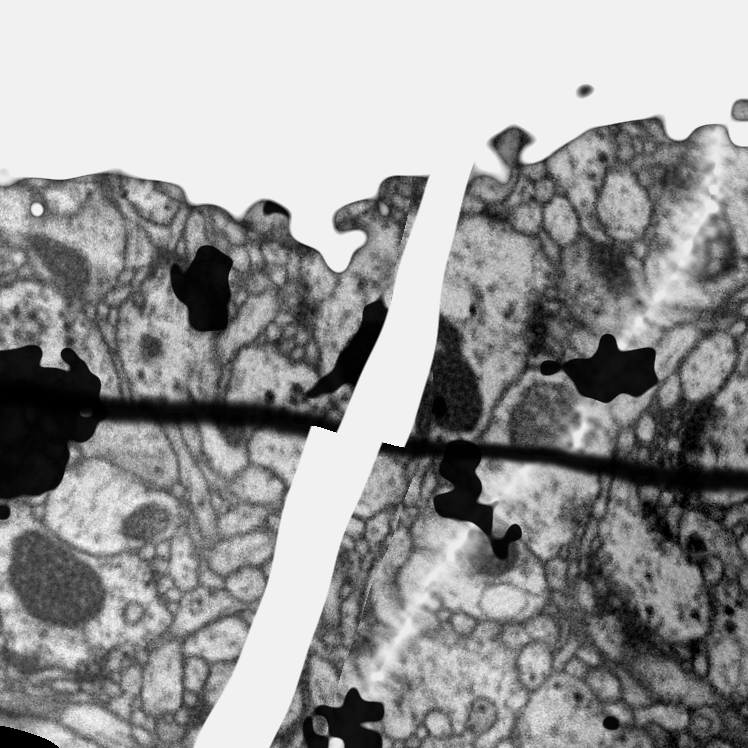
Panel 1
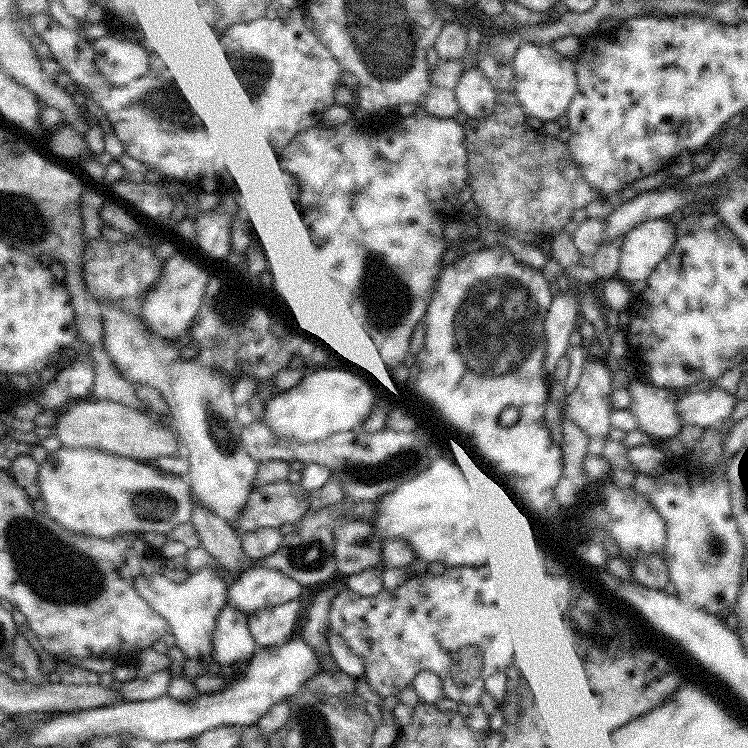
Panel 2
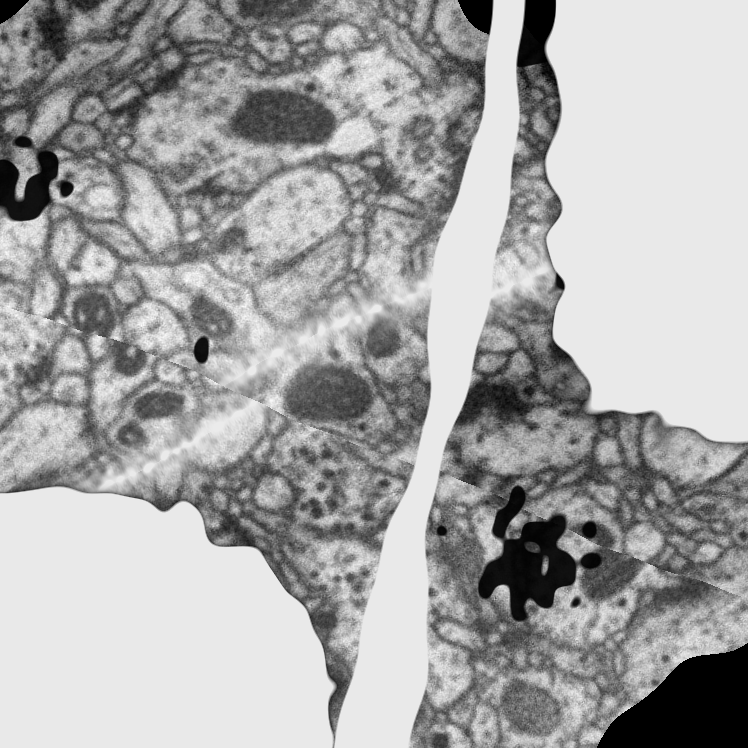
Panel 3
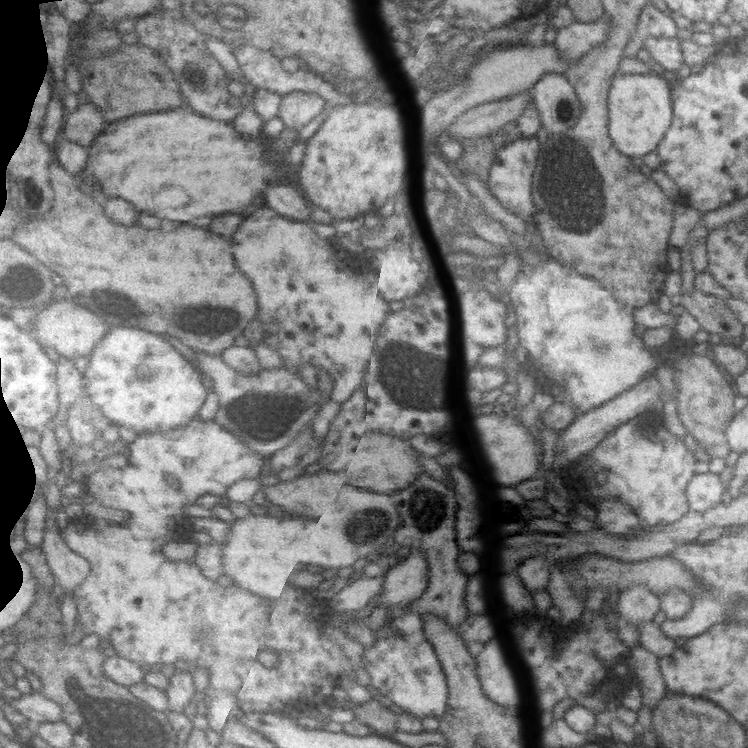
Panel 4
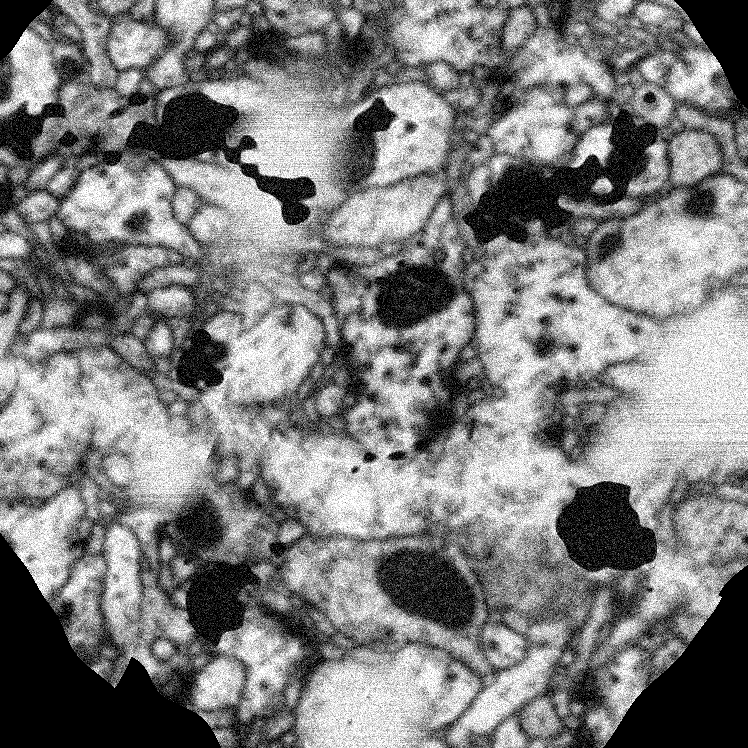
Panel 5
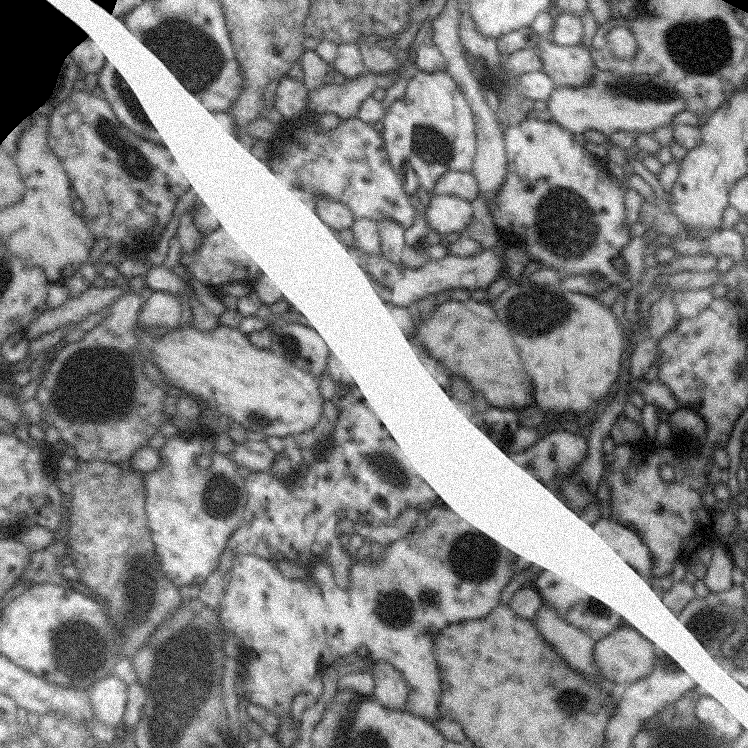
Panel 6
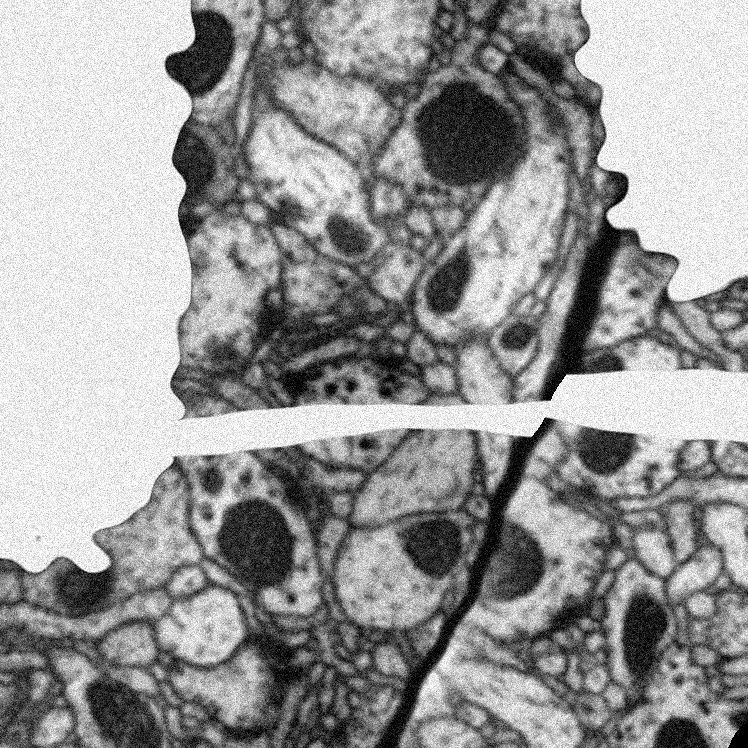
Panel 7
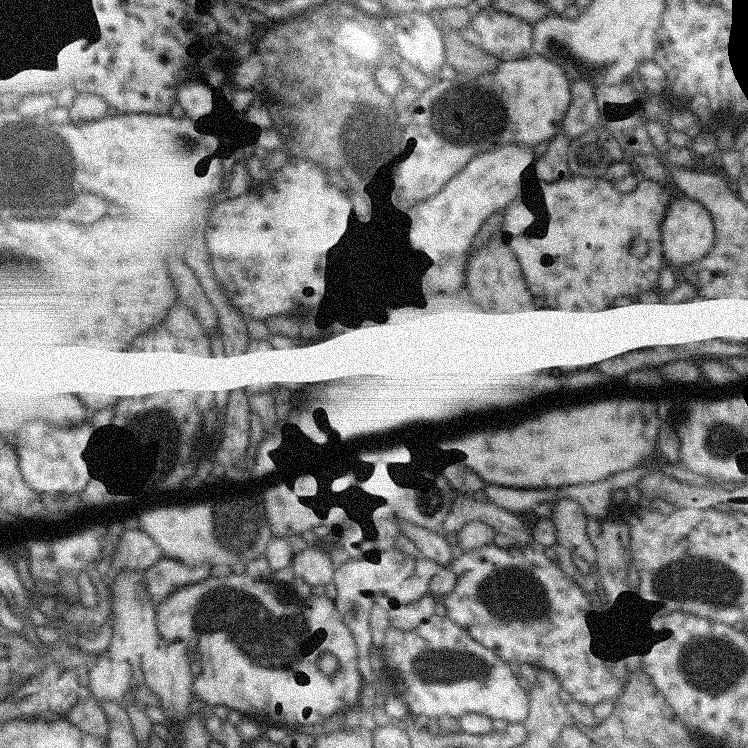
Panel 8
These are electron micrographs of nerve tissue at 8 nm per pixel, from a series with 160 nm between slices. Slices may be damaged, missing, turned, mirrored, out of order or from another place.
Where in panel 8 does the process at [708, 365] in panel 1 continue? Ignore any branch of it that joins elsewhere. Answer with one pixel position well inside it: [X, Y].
[688, 233]

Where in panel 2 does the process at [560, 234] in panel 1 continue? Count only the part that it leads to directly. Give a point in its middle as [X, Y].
[475, 97]

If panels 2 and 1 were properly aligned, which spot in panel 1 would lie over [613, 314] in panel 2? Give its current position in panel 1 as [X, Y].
[675, 424]

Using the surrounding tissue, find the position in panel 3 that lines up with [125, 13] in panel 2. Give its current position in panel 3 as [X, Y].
[704, 592]

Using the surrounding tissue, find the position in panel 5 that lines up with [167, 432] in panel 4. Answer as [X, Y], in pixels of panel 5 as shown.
[571, 134]

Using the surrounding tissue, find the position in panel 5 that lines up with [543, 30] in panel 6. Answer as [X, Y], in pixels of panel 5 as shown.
[75, 67]

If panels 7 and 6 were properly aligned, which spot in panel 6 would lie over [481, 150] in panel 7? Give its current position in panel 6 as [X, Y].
[110, 387]

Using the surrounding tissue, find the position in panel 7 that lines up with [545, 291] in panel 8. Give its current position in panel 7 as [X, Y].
[382, 90]

